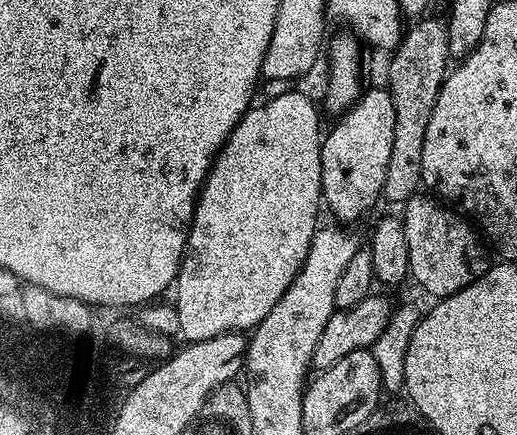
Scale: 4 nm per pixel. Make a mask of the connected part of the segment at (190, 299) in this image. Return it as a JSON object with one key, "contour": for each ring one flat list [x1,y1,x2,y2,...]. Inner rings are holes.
{"contour":[[291,88,286,91,284,95,280,95,277,98,270,98,261,101,259,104,253,105,243,116,240,117,240,123,230,132,230,136,224,141,224,147,221,148,220,153,212,161,212,166,208,170,208,176,204,180,203,186,200,187,200,193,197,197,195,207,192,212,192,225,188,228,188,245,184,252,184,258,180,261,180,273,176,275,176,281,174,283,174,291,176,290,176,301,174,301,174,307,178,316,178,324,180,325,179,337,184,337,185,343,189,342,201,342,202,340,210,340,214,336,219,334,227,334,229,332,248,332,251,331,261,320,263,320,270,312,270,308,274,308,274,304,278,304,278,300,282,300,282,296,286,292,286,288,290,288,290,284,294,280,294,276,298,276,298,272,302,268,302,264,306,260,306,256,310,252,310,244,312,243,312,237,316,235,318,229,318,221,316,217,319,216,320,210,322,214,322,191,320,188,320,177,322,176,322,164,320,163,320,143,322,141,322,126,320,130,320,112,321,107,316,107,310,99,304,94,299,94,296,88]]}

